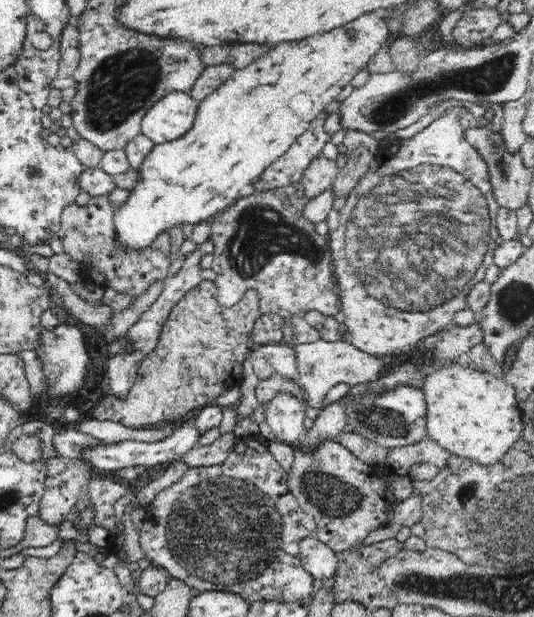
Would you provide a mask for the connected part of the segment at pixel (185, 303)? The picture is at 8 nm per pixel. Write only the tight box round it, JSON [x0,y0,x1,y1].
[92,280,258,429]

